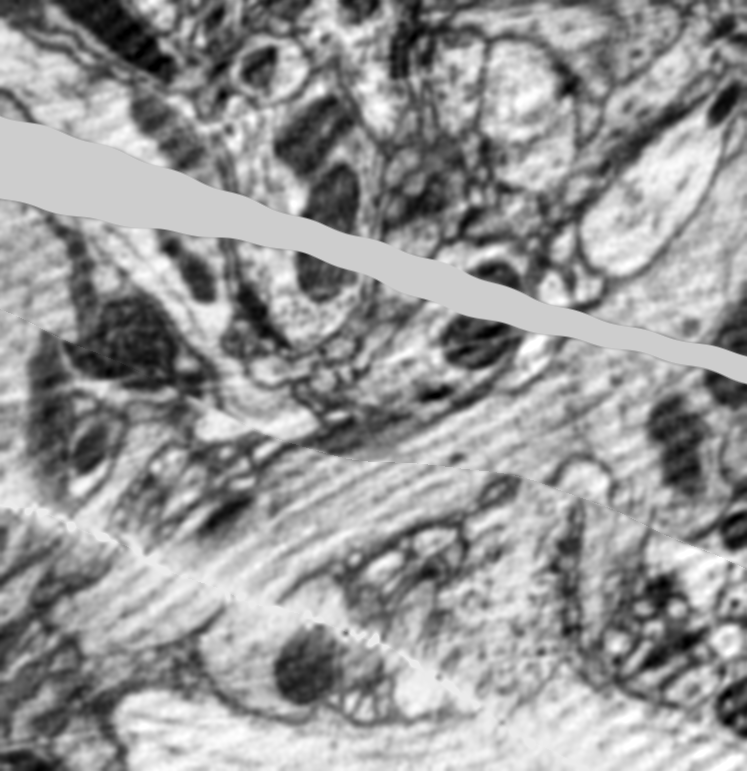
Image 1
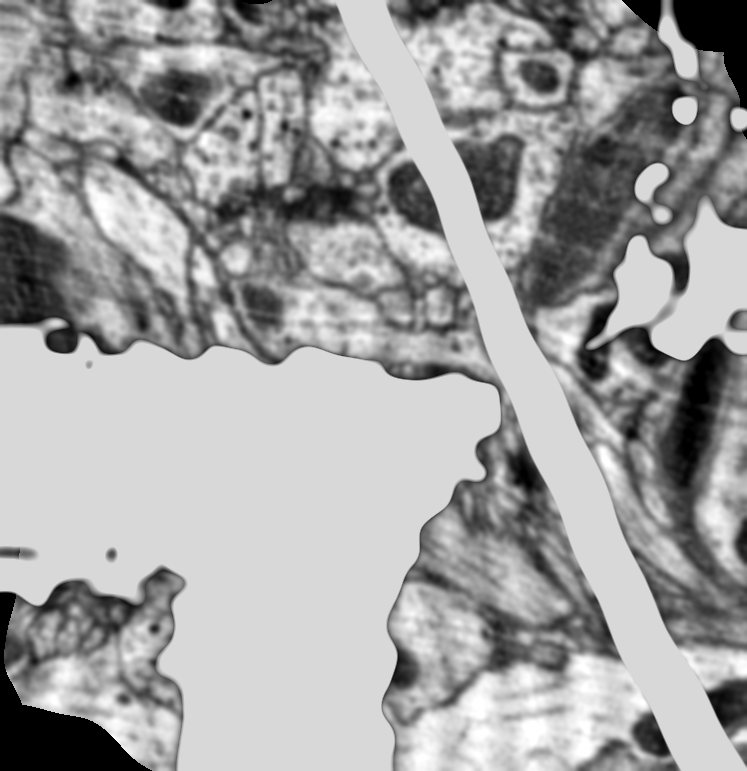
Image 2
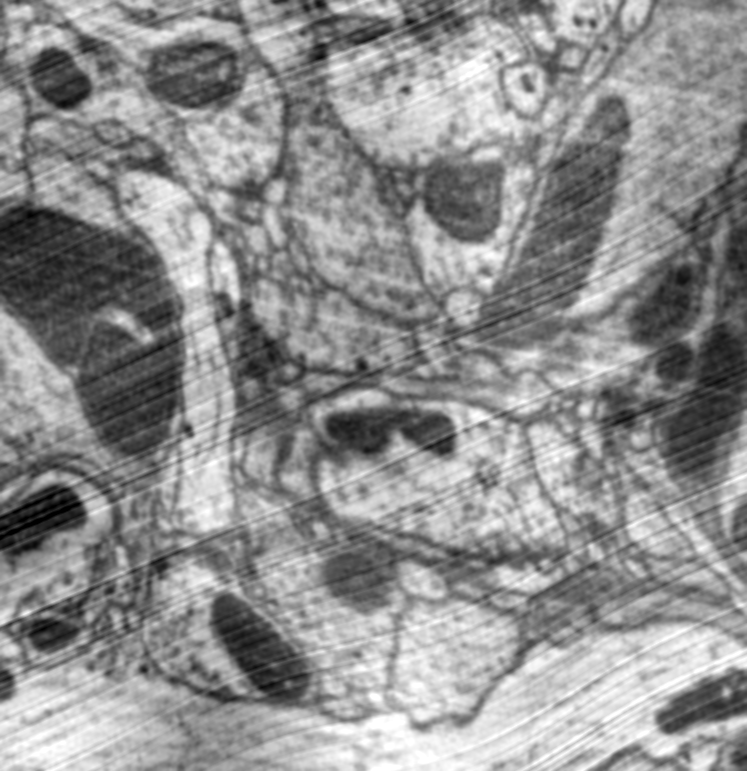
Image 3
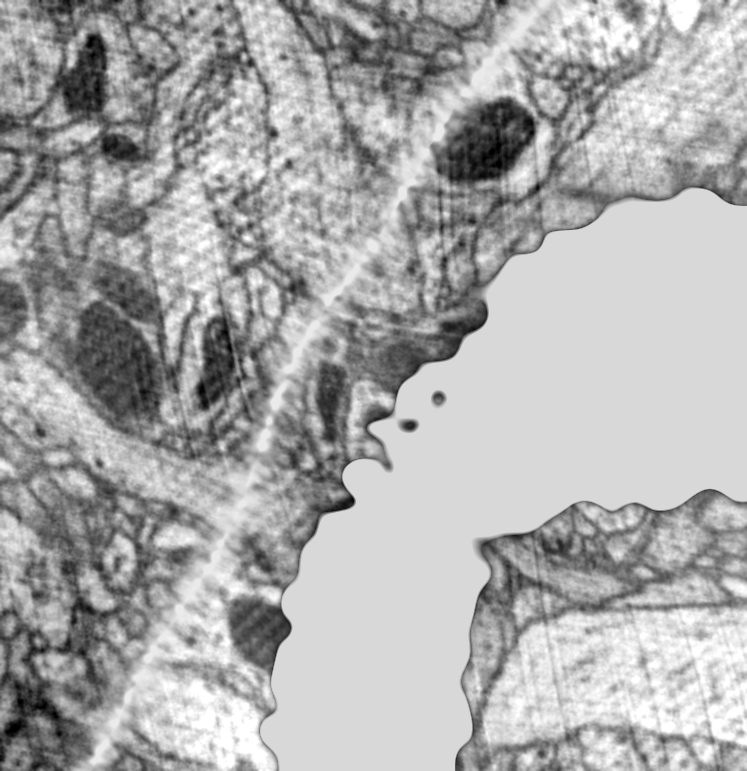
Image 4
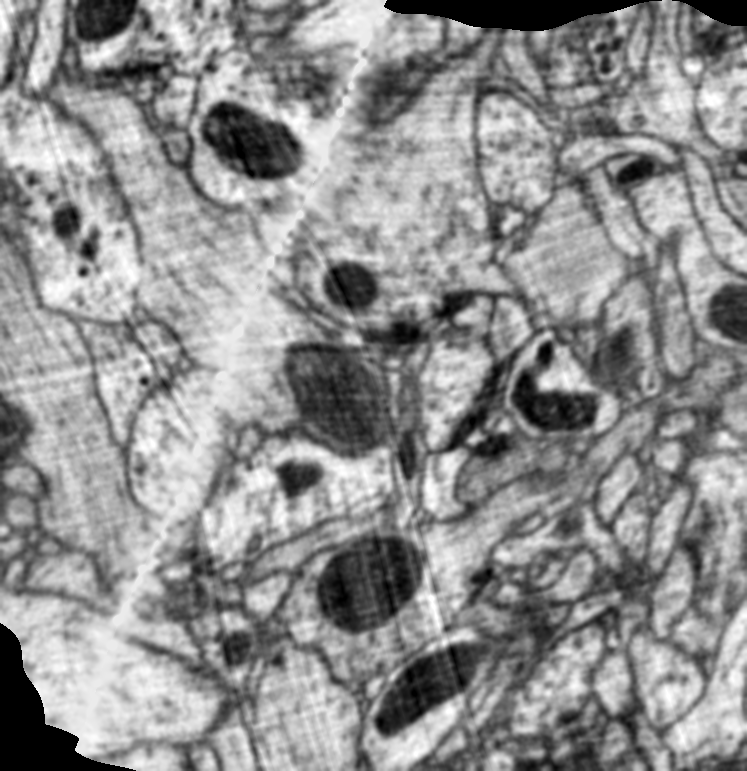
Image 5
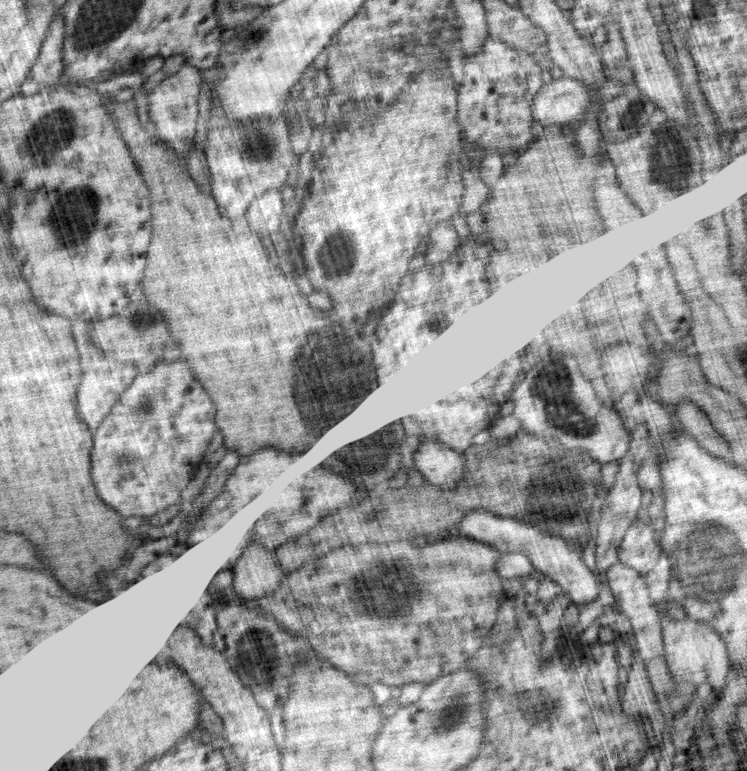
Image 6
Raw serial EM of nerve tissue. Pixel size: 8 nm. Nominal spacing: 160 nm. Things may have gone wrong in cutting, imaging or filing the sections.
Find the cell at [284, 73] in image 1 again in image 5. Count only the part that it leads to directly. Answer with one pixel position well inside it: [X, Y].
[172, 107]

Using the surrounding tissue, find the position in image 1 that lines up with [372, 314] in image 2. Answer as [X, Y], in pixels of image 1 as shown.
[379, 359]

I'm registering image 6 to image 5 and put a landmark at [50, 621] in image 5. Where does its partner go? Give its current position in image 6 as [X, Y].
[18, 599]

